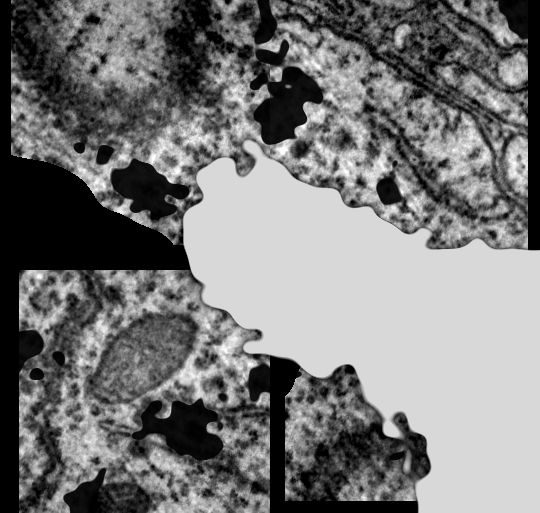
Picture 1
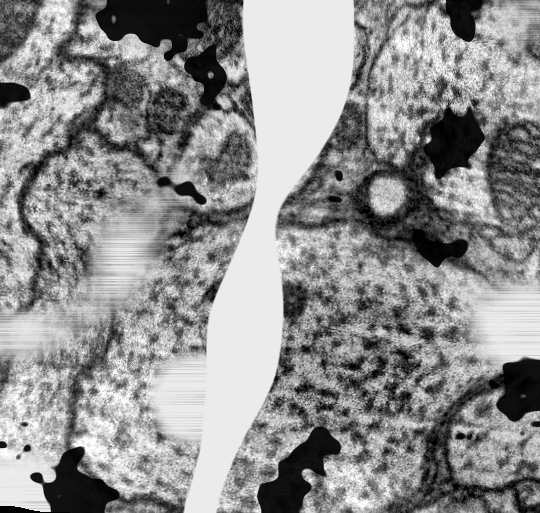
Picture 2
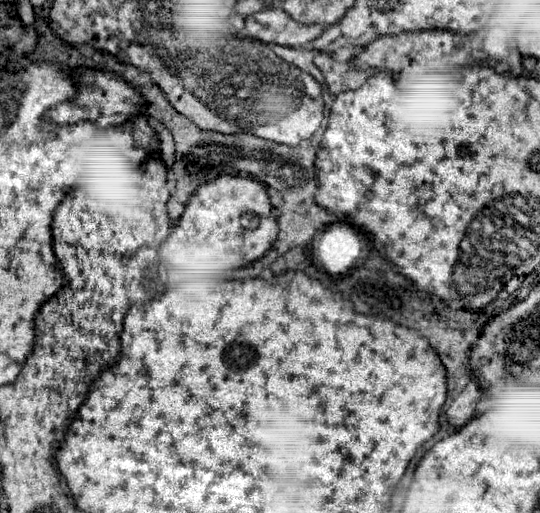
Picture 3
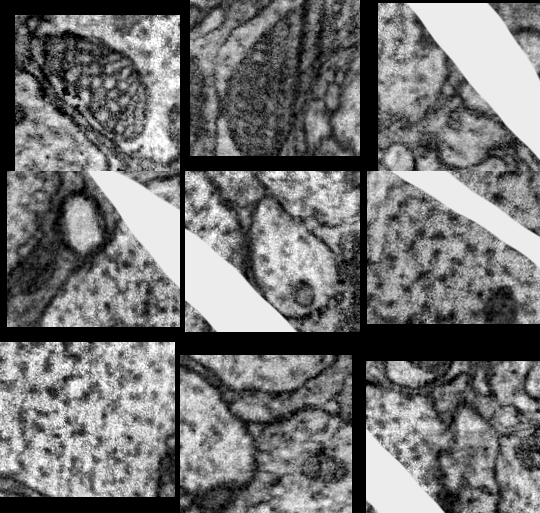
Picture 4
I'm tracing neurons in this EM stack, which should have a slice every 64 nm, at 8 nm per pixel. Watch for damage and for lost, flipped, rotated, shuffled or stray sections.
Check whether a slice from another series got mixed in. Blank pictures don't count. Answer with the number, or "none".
1

